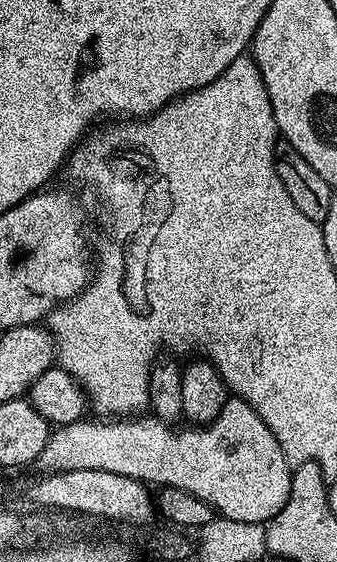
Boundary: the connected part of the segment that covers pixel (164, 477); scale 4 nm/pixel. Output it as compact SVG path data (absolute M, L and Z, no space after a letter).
M237 398L227 399L220 414L210 424L201 426L174 427L153 414L138 414L133 418L83 418L55 427L44 450L40 450L36 461L39 473L54 473L72 470L102 470L112 474L126 475L142 481L147 486L162 484L166 488L188 490L208 506L219 517L235 519L238 522L252 522L265 525L273 516L284 510L284 502L290 497L290 473L292 465L286 460L276 434L264 426L264 418L248 406L248 402Z

